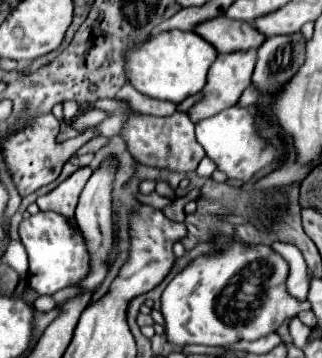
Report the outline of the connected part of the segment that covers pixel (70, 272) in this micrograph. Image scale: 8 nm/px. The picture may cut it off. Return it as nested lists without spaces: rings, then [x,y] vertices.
[[[39,212],[21,222],[19,236],[29,256],[27,280],[37,294],[55,294],[61,288],[79,284],[89,274],[91,260],[85,236],[81,236],[77,224],[73,226],[71,220],[65,220],[65,216],[57,216],[55,212]]]

